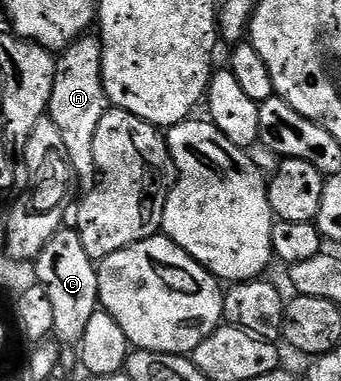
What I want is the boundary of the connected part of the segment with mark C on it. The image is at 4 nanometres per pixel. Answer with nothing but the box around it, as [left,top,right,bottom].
[35,229,99,344]

